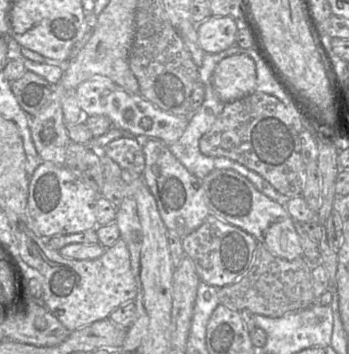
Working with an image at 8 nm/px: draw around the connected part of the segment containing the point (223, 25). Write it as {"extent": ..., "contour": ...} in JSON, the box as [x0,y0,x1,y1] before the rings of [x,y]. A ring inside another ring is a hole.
{"extent":[197,16,239,54],"contour":[[[210,16],[197,24],[198,43],[207,54],[215,54],[235,45],[239,30],[232,17]]]}

